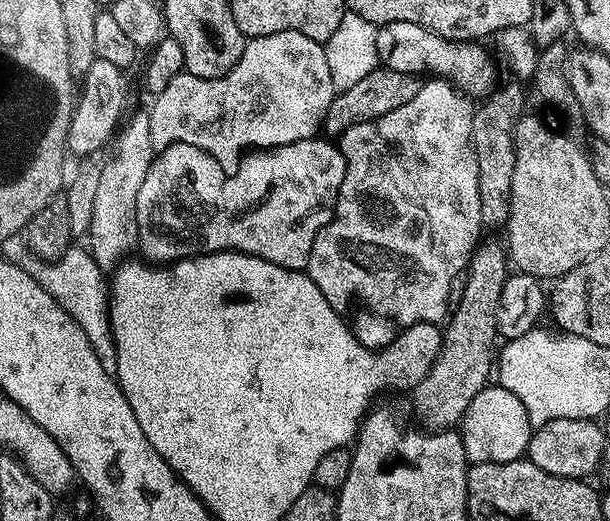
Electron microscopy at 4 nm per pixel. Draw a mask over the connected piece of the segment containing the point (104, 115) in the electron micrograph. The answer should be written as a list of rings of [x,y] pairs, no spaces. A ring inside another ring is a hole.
[[[96,60],[90,65],[90,71],[82,79],[82,84],[78,89],[76,98],[76,107],[72,111],[72,122],[68,128],[68,147],[67,152],[76,156],[76,159],[88,159],[96,153],[104,144],[111,142],[117,136],[118,130],[121,128],[122,119],[120,116],[124,113],[124,108],[128,105],[128,81],[125,70],[119,69],[113,63]]]

